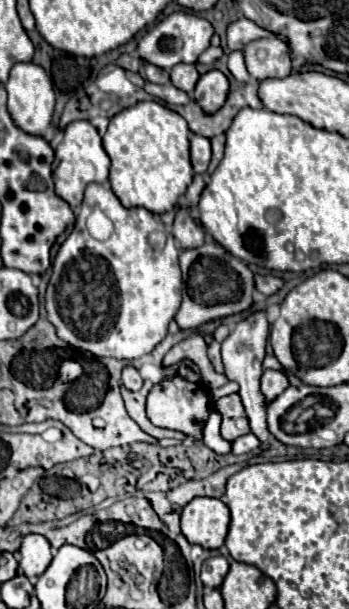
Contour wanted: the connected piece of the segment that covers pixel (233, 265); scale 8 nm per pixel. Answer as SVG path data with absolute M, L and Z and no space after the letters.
M206 242L198 248L182 250L180 268L186 288L182 296L182 306L176 314L176 322L182 330L196 330L208 320L216 320L250 308L254 292L254 274L240 258L234 258L222 246Z

